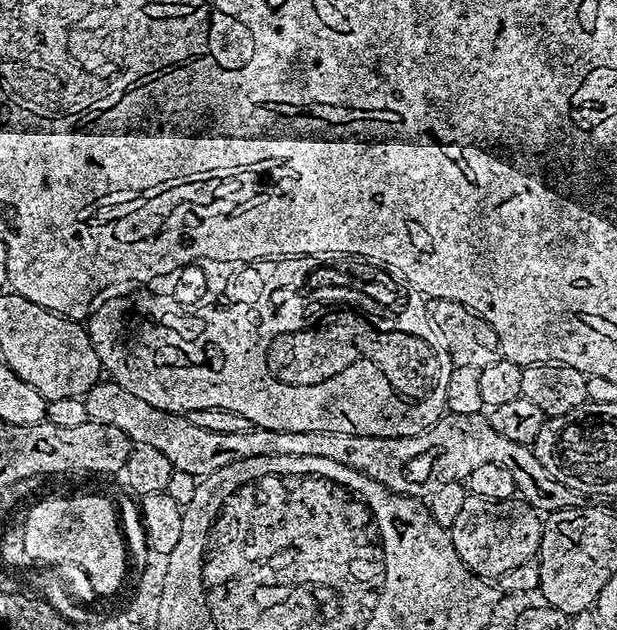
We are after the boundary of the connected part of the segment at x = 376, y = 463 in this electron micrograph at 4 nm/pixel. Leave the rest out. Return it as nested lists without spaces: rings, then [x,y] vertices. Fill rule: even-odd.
[[[110,378],[101,379],[82,399],[91,423],[115,426],[117,430],[122,430],[122,434],[128,436],[133,445],[145,444],[154,446],[154,450],[162,450],[162,454],[166,454],[166,458],[170,458],[173,468],[186,470],[186,474],[194,474],[198,478],[210,478],[215,472],[226,466],[239,465],[255,456],[309,456],[310,458],[330,458],[334,462],[342,462],[356,472],[363,472],[365,476],[376,480],[392,492],[424,498],[446,482],[467,481],[470,470],[474,470],[477,466],[483,466],[486,462],[494,462],[494,466],[503,466],[513,476],[519,499],[541,514],[567,508],[579,508],[582,503],[582,497],[579,494],[562,486],[562,482],[550,478],[550,474],[546,474],[542,462],[538,462],[538,458],[529,445],[510,442],[510,438],[498,434],[498,430],[494,430],[494,426],[490,426],[488,417],[484,414],[471,416],[470,414],[448,412],[440,417],[440,421],[434,427],[428,428],[416,436],[383,436],[384,456],[380,456],[380,444],[368,444],[368,436],[355,436],[341,432],[315,432],[314,430],[291,432],[290,430],[270,430],[269,428],[251,426],[240,433],[212,433],[210,430],[202,429],[201,426],[194,426],[193,422],[188,420],[187,415],[158,410],[154,406],[150,406],[150,402],[142,402],[142,398],[130,394],[130,390],[118,386]]]

